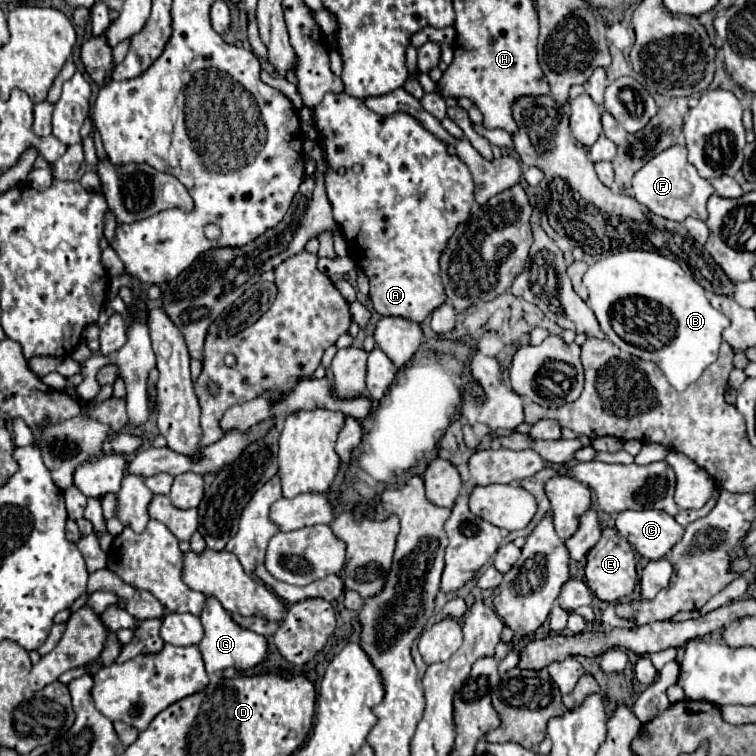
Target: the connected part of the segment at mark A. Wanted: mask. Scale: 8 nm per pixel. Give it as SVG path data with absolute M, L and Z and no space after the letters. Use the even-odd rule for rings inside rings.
M328 92L324 96L314 108L314 126L318 132L316 142L324 150L330 166L324 184L332 216L352 252L348 256L370 280L374 310L380 316L398 316L420 324L434 308L446 302L438 260L458 224L468 220L474 204L474 182L468 166L458 156L450 156L446 144L428 132L414 116L406 112L396 112L392 116L368 112L362 100L344 92ZM354 166L362 170L354 172ZM338 168L346 168L346 174L338 176Z

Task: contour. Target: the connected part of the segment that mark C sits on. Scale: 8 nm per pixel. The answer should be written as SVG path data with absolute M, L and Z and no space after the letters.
M628 510L616 516L616 530L648 560L660 560L682 538L684 528L664 510Z

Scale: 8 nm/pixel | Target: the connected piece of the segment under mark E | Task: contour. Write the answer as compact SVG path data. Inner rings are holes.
M604 528L600 542L592 552L588 554L584 572L586 572L586 584L594 592L594 596L602 602L618 602L626 596L630 596L638 584L638 574L634 568L634 554L632 546L612 528Z

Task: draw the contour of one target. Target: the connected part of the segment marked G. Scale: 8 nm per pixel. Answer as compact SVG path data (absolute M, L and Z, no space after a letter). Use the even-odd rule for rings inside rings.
M208 598L200 618L202 618L202 626L204 626L204 638L198 644L198 648L204 656L204 664L206 664L208 674L220 672L224 668L234 668L236 672L246 672L266 660L266 656L268 656L266 636L248 632L246 628L240 628L216 598Z

